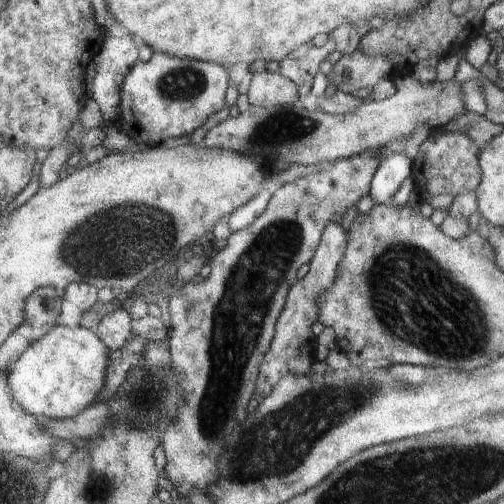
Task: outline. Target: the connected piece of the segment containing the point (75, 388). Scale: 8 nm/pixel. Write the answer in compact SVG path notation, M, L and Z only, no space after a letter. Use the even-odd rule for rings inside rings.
M55 326L44 338L26 347L19 360L9 368L7 381L12 389L14 401L38 419L57 421L74 418L79 412L90 408L103 395L111 354L112 350L107 348L95 330Z

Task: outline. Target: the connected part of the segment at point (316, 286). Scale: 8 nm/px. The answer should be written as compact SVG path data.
M329 223L309 262L308 273L302 279L298 279L288 291L283 311L275 324L275 333L270 348L264 355L257 380L254 382L255 390L251 396L253 402L267 397L280 382L281 377L286 375L303 377L311 372L311 366L315 361L316 337L312 333L312 324L317 321L317 300L321 293L335 285L337 270L346 252L346 247L347 237L344 229L339 224Z

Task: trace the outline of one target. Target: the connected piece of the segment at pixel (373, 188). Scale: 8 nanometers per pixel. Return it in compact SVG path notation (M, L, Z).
M391 147L390 151L395 152L379 162L371 180L369 194L374 205L389 205L394 194L411 174L410 160L402 152L403 148Z

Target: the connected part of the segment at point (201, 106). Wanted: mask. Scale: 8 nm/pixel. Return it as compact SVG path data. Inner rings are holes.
M155 50L149 60L138 59L122 81L119 116L115 124L134 144L147 144L147 148L160 146L167 138L192 134L210 114L222 110L226 106L228 87L229 75L225 66L198 59L181 59Z

